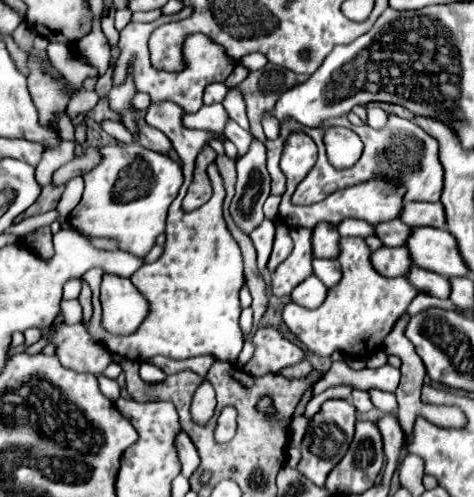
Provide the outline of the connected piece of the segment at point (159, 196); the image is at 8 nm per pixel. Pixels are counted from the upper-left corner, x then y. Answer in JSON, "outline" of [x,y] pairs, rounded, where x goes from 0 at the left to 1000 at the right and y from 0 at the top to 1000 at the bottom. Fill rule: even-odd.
{"outline":[[[281,286],[268,294],[213,298],[213,330],[205,330],[175,358],[179,358],[179,386],[171,406],[154,419],[154,427],[141,439],[146,455],[158,463],[171,463],[179,475],[192,475],[192,479],[243,483],[255,503],[276,507],[285,515],[310,515],[314,503],[327,495],[331,475],[348,463],[352,419],[369,402],[386,370],[382,334],[369,322],[361,322],[352,310],[310,302],[293,286]]]}

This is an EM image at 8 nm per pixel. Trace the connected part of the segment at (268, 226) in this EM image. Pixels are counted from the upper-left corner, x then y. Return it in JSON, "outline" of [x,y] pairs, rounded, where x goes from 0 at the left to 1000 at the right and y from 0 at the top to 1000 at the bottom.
{"outline":[[[559,439],[525,475],[534,483],[534,495],[542,499],[542,531],[546,531],[546,543],[559,543],[563,539],[568,511],[572,511],[576,479],[580,479],[580,455],[576,455],[576,447]]]}

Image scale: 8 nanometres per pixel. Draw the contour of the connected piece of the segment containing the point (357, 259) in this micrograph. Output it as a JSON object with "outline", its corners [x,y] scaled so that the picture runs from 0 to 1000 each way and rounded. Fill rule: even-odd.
{"outline":[[[762,475],[719,479],[715,527],[724,559],[694,584],[690,604],[665,624],[614,608],[597,624],[597,644],[610,664],[673,716],[698,716],[711,700],[736,716],[778,716],[804,704],[808,680],[825,668],[884,584],[876,584],[854,559],[812,559],[791,547],[783,531],[783,503]]]}

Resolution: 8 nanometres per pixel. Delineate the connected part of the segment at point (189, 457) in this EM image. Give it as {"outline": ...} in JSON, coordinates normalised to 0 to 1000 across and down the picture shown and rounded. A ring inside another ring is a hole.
{"outline":[[[382,869],[382,873],[373,877],[373,909],[378,909],[382,952],[388,954],[392,962],[399,962],[420,938],[422,922],[416,901],[407,897],[403,881],[399,881],[390,869]]]}

